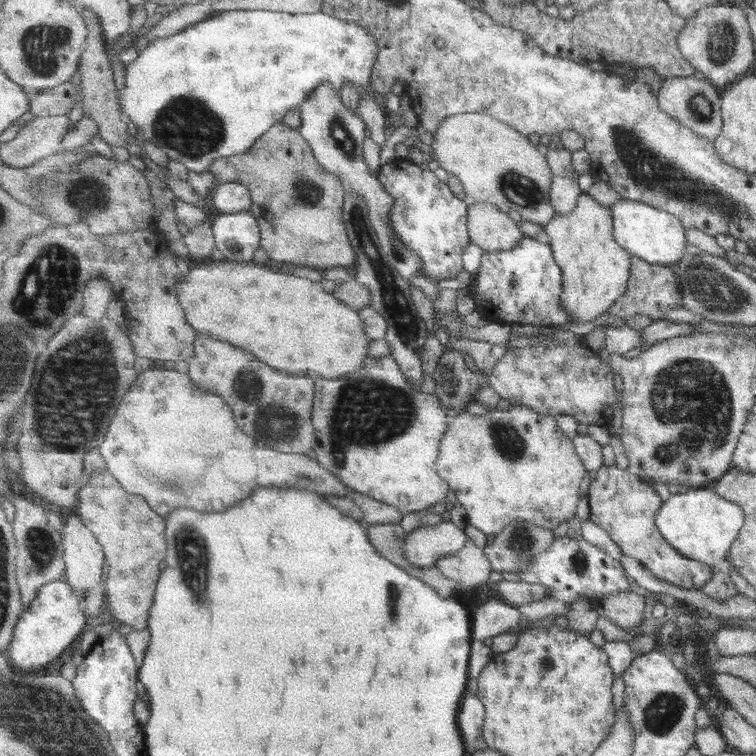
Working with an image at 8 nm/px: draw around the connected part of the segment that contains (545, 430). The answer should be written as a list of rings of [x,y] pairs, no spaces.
[[[512,405],[509,410],[491,410],[477,415],[464,411],[451,419],[444,434],[437,460],[438,473],[447,480],[457,501],[466,511],[467,522],[484,535],[497,536],[513,520],[525,520],[543,528],[557,528],[559,524],[576,518],[580,505],[579,486],[587,470],[577,454],[573,439],[568,438],[554,416],[535,412],[533,408]]]

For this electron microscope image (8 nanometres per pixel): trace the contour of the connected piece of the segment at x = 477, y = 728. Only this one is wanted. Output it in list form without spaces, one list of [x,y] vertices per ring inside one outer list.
[[[467,693],[461,702],[458,722],[464,742],[467,742],[469,748],[479,748],[477,738],[483,734],[484,722],[486,717],[486,708],[483,701],[475,693]]]

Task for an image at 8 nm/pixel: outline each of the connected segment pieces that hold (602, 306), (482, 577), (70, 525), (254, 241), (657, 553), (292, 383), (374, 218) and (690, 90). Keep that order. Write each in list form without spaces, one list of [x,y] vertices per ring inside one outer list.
[[[583,193],[571,213],[557,213],[544,228],[557,263],[564,270],[561,301],[575,317],[573,322],[593,322],[603,312],[609,312],[627,290],[631,274],[631,254],[613,238],[611,207],[599,203],[593,195]]]
[[[469,540],[468,544],[452,555],[445,555],[435,562],[443,576],[455,581],[463,590],[488,583],[493,565],[485,556],[485,551]]]
[[[78,514],[63,518],[63,524],[67,582],[77,591],[97,587],[107,572],[103,546]]]
[[[250,211],[216,215],[213,232],[216,248],[229,261],[252,262],[261,246],[260,224]]]
[[[615,464],[603,465],[596,473],[586,496],[590,504],[589,520],[608,532],[622,555],[637,560],[658,579],[666,580],[679,588],[700,590],[703,584],[711,580],[713,567],[678,554],[661,537],[655,524],[657,512],[662,506],[660,497],[655,494],[655,490],[641,484],[626,470],[617,470]]]
[[[197,332],[195,339],[195,355],[187,359],[188,374],[193,382],[202,389],[216,393],[224,397],[225,402],[233,409],[236,422],[245,433],[257,439],[260,445],[286,453],[309,454],[317,443],[317,429],[313,425],[313,406],[315,401],[315,380],[309,376],[287,376],[285,378],[285,394],[289,408],[283,408],[275,402],[275,368],[269,368],[269,364],[261,362],[257,356],[253,356],[249,350],[237,348],[229,342],[217,340],[213,335],[205,335]]]
[[[323,82],[313,94],[300,106],[301,111],[301,129],[298,131],[309,143],[313,149],[316,159],[320,161],[329,172],[333,172],[337,178],[345,182],[347,189],[353,194],[359,194],[365,198],[367,208],[369,208],[369,220],[375,234],[377,234],[377,250],[385,260],[395,266],[397,273],[404,280],[412,280],[421,272],[423,259],[413,251],[401,237],[395,233],[393,221],[391,221],[391,212],[395,197],[385,189],[385,185],[363,158],[363,139],[365,139],[365,130],[367,124],[361,116],[355,113],[355,110],[347,108],[343,104],[341,94],[329,84]]]
[[[692,76],[669,77],[662,79],[657,91],[657,104],[661,111],[673,117],[677,122],[685,126],[689,131],[695,132],[712,142],[719,133],[720,118],[720,92],[707,80],[697,80]]]

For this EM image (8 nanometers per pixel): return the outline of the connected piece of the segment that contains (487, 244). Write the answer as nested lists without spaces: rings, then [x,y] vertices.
[[[470,201],[468,206],[468,229],[472,242],[489,252],[513,250],[526,237],[519,230],[518,222],[512,220],[508,213],[503,212],[495,204],[489,202],[477,203]]]

